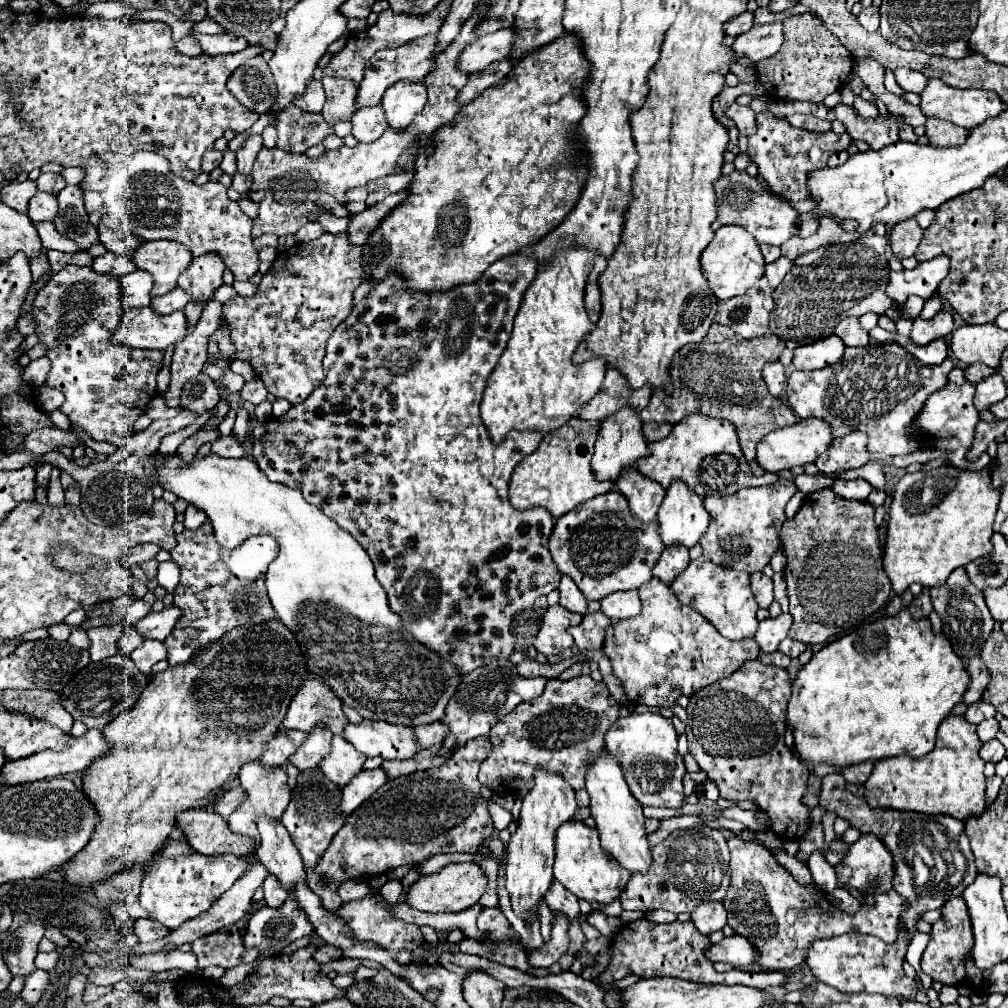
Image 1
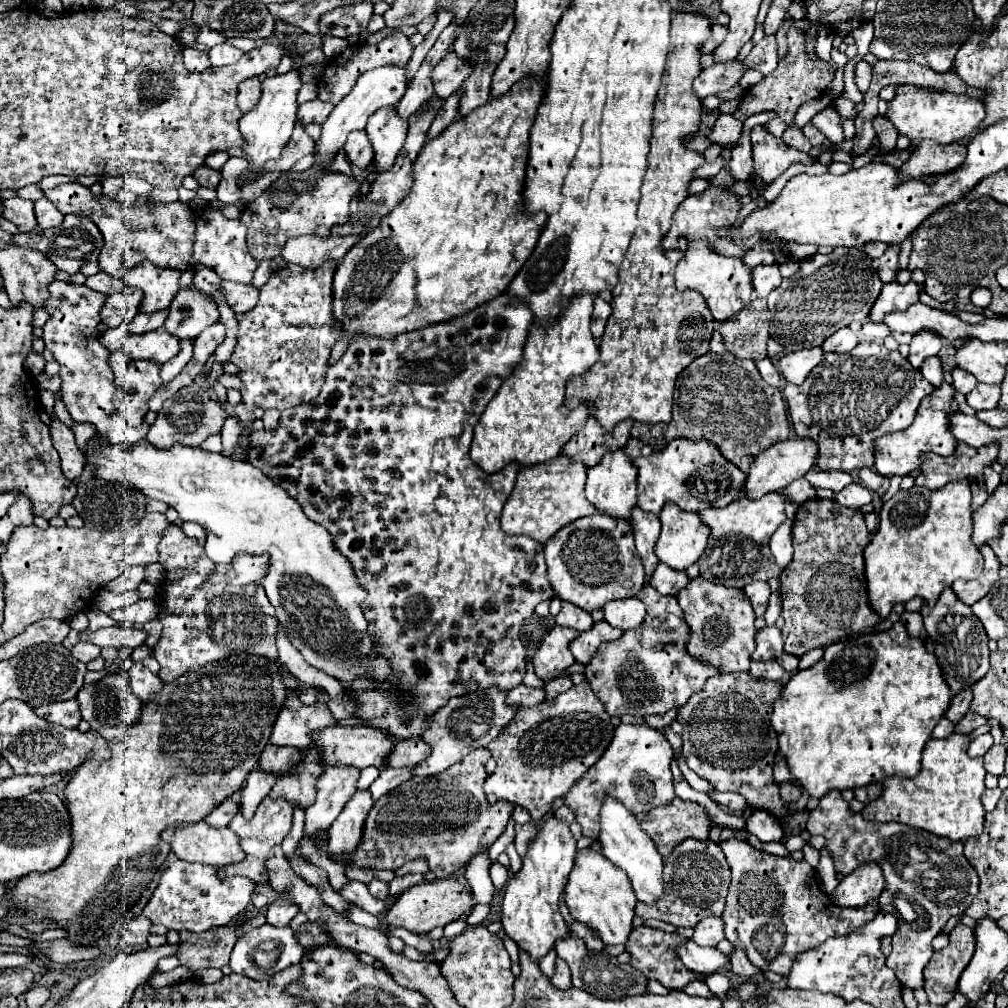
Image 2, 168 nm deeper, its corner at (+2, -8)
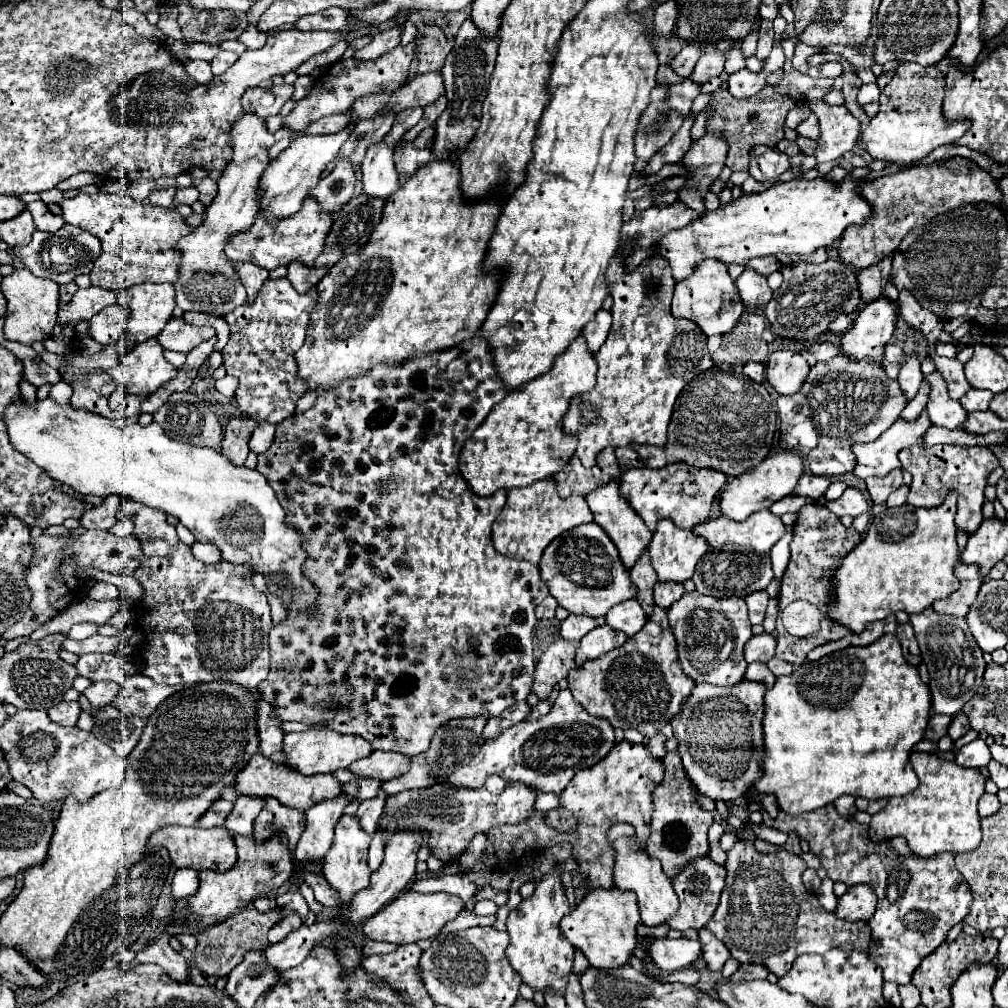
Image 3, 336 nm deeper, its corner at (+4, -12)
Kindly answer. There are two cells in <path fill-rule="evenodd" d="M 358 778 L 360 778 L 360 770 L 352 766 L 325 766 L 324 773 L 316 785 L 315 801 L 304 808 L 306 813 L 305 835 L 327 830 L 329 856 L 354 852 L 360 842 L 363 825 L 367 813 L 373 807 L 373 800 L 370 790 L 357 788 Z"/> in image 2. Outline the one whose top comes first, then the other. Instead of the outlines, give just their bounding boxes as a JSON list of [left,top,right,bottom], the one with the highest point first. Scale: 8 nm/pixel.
[[304,766,360,835],[327,788,373,856]]

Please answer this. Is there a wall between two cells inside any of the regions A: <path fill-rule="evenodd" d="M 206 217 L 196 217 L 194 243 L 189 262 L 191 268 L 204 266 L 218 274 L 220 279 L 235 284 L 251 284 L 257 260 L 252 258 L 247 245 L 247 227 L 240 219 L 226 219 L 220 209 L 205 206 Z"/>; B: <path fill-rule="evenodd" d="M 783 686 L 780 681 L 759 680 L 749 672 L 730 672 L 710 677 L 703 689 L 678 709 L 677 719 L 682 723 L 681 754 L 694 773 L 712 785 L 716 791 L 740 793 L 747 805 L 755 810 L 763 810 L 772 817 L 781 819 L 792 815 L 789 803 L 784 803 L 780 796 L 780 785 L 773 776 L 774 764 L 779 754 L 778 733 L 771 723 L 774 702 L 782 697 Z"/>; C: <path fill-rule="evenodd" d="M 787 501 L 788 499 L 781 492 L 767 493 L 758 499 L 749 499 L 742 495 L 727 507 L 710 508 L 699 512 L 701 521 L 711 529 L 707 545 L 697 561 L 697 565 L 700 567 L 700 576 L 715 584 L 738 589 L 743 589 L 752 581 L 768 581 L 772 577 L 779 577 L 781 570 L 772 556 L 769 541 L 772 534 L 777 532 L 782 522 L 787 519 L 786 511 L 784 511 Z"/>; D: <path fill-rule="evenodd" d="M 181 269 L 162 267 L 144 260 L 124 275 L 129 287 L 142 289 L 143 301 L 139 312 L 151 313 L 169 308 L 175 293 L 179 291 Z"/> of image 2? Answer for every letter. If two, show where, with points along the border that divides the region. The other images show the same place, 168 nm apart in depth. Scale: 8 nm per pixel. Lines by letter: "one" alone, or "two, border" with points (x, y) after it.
A: one
B: one
C: one
D: one

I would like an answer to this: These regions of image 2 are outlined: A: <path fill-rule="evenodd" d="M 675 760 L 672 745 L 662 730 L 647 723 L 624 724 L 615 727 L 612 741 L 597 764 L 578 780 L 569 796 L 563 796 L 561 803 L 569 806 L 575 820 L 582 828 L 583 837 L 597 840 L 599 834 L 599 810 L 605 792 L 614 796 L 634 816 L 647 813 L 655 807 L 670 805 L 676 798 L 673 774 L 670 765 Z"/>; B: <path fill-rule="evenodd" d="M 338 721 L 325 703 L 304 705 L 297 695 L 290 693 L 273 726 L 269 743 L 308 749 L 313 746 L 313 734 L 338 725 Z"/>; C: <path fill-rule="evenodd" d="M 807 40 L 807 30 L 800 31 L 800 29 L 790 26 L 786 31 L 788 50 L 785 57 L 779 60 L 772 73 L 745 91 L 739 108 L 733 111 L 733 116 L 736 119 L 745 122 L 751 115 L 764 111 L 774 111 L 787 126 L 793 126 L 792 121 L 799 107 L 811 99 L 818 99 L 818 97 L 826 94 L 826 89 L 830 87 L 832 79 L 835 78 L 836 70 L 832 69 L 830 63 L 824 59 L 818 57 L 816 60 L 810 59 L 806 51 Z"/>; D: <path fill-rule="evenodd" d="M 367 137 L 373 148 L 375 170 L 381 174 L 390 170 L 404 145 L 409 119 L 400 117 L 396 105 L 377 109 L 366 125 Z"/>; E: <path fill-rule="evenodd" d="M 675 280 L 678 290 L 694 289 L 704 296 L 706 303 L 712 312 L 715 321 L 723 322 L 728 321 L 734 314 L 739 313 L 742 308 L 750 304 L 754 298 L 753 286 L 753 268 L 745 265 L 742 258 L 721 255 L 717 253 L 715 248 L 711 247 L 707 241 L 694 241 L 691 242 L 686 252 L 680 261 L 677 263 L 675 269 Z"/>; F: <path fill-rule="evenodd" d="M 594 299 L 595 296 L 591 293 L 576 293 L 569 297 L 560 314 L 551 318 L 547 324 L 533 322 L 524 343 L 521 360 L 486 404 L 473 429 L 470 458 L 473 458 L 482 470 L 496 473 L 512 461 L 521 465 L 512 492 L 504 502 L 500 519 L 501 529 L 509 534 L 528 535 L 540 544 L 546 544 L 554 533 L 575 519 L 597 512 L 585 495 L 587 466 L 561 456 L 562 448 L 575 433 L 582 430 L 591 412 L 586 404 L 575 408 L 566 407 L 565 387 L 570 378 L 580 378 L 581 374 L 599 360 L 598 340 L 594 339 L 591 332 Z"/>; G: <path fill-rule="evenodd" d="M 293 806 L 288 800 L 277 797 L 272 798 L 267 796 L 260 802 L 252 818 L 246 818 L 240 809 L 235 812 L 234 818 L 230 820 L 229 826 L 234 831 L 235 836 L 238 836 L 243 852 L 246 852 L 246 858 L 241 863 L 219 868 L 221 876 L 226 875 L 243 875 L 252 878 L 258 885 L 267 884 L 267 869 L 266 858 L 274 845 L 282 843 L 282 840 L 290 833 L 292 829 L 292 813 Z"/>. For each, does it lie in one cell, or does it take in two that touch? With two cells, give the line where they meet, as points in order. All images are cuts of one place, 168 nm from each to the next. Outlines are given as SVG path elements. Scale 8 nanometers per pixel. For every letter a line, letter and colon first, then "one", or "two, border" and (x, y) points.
A: one
B: one
C: one
D: one
E: one
F: two, border (560, 456), (540, 462), (521, 466)
G: one

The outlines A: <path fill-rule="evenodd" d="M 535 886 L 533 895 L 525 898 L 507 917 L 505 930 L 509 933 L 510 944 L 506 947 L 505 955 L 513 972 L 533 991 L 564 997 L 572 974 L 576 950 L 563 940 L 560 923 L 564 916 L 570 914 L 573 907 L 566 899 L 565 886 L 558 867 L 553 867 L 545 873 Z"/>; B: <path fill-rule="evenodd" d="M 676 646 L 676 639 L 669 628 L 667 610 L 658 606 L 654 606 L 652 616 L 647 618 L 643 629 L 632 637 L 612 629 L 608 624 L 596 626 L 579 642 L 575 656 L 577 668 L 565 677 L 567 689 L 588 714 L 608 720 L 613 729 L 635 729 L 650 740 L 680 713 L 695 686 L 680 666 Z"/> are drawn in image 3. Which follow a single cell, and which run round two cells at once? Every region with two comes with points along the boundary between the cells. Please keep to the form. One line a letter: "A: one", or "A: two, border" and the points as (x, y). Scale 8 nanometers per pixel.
A: one
B: two, border (629, 637), (620, 646), (577, 667)

